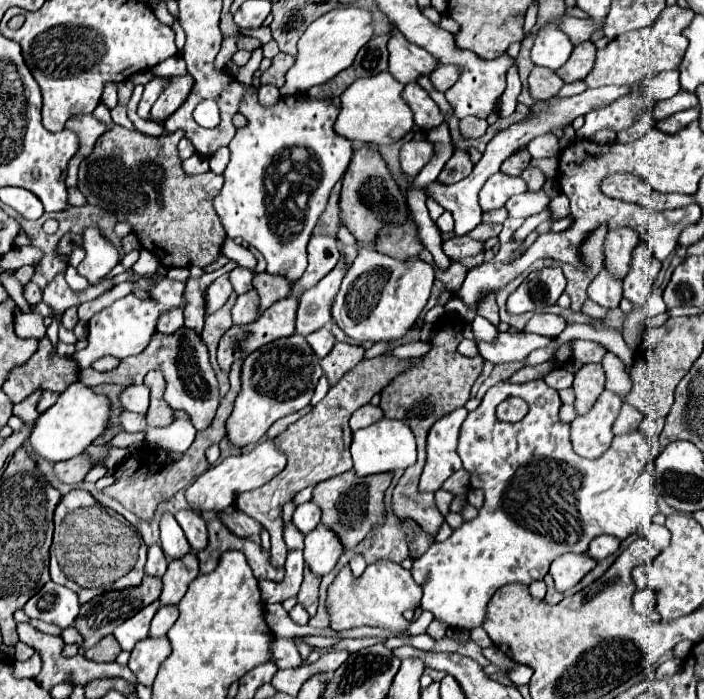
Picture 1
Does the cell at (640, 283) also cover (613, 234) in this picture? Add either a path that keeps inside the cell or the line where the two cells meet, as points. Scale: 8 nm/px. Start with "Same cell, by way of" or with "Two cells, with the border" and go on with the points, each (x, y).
Two cells, with the border (623, 279), (628, 274), (629, 271), (630, 261), (632, 260), (632, 251), (634, 250), (634, 247), (636, 247), (640, 240)

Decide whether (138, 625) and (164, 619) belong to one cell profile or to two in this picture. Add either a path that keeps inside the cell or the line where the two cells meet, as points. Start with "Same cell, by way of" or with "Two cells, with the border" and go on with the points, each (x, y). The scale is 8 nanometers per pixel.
Two cells, with the border (149, 636), (150, 623), (152, 622), (154, 615), (158, 612), (158, 609), (161, 606)

